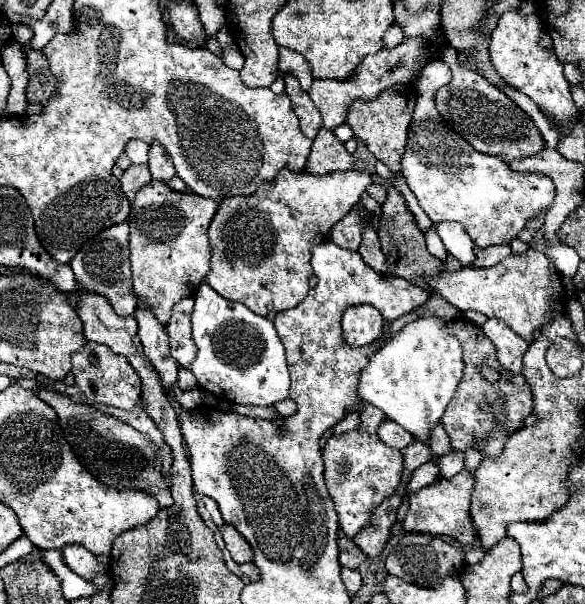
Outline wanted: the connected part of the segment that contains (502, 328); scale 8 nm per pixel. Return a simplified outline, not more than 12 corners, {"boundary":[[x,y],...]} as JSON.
{"boundary":[[497,318],[483,332],[495,344],[499,364],[521,372],[529,348],[521,336]]}

